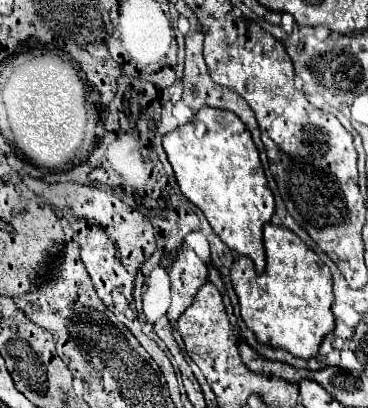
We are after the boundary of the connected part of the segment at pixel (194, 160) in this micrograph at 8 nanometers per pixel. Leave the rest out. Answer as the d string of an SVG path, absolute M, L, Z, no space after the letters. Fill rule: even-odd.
M201 107L189 123L163 137L163 149L173 165L181 193L203 211L227 247L251 257L255 269L263 273L263 225L273 217L275 201L267 187L259 151L245 123L227 109Z

